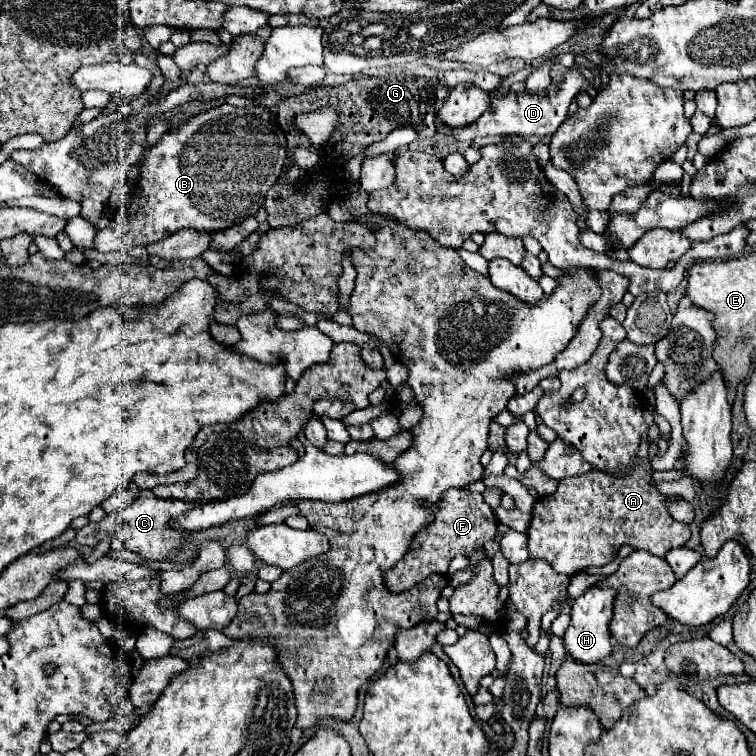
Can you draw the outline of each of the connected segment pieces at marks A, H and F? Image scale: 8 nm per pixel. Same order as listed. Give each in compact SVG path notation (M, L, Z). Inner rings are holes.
M636 454L624 475L616 475L610 471L590 471L580 477L570 477L558 483L558 489L552 495L540 497L532 511L532 523L528 529L528 551L530 559L544 559L552 565L556 573L576 575L588 567L602 567L614 559L614 551L624 543L634 549L644 549L660 559L674 547L684 547L690 539L690 527L686 523L678 523L668 515L664 501L666 495L656 491L650 479L650 464L648 457L639 459Z
M590 587L586 593L582 593L574 605L570 607L570 625L564 633L564 649L566 655L572 657L576 663L600 663L610 651L610 621L612 621L612 601L614 601L614 593L612 589L600 589L600 587Z
M448 489L438 501L438 511L428 527L418 531L410 543L408 553L384 573L384 585L392 591L406 591L424 581L428 575L448 573L448 565L454 555L470 555L476 547L482 547L488 539L496 535L494 511L484 503L480 493L470 493L466 489Z

